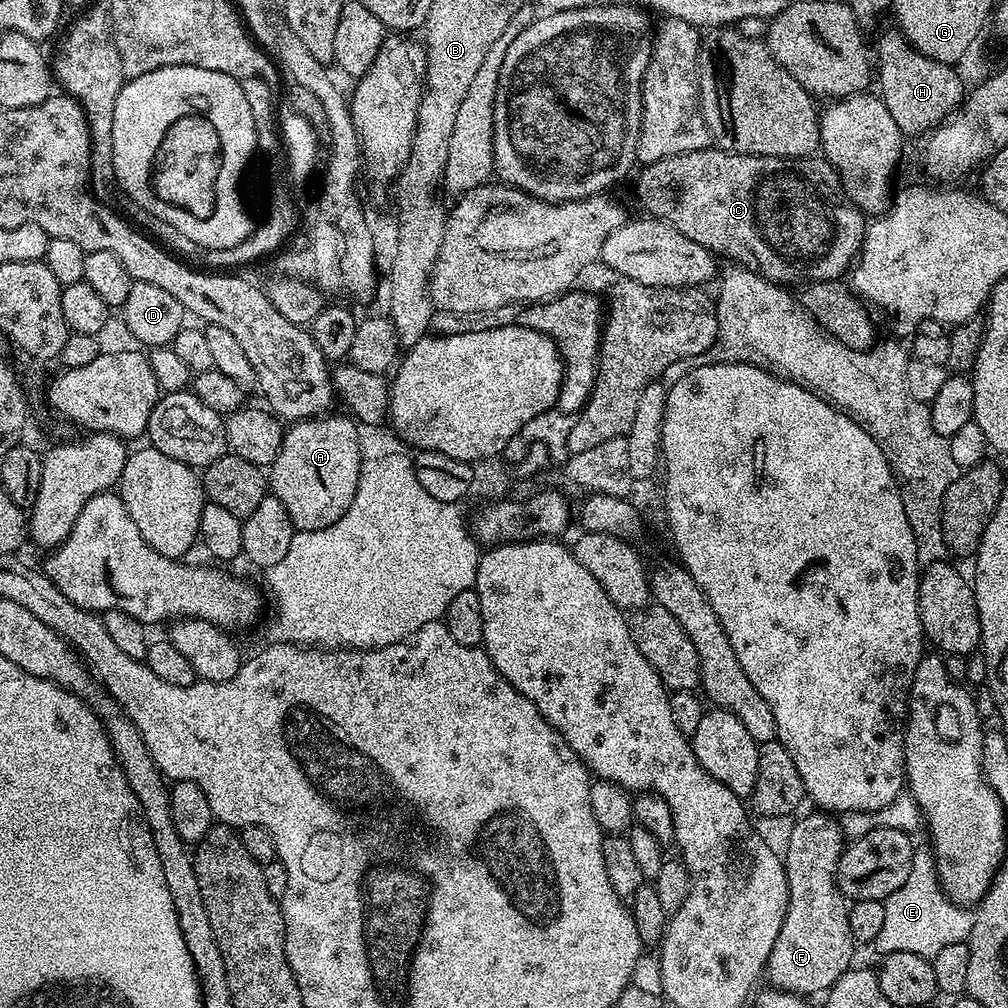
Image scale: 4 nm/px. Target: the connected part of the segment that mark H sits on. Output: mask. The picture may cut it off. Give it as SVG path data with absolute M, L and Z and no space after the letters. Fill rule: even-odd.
M893 30L882 33L876 48L874 44L874 56L878 61L878 80L880 76L878 95L884 101L886 110L890 110L894 122L898 122L898 130L904 133L905 137L923 137L937 124L943 124L963 105L966 87L964 88L963 82L960 81L957 69L953 65L926 58L917 52L912 44L904 39L903 32Z

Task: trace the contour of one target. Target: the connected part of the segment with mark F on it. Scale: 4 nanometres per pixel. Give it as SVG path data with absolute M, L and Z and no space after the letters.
M812 810L809 816L797 819L792 826L790 844L783 854L784 869L788 879L788 909L782 922L782 930L778 930L778 942L774 942L774 950L770 950L766 980L773 989L809 994L808 992L827 993L843 972L848 971L852 960L854 941L850 934L850 918L848 917L849 899L843 896L836 884L836 867L843 854L846 841L840 832L835 815L823 810Z

